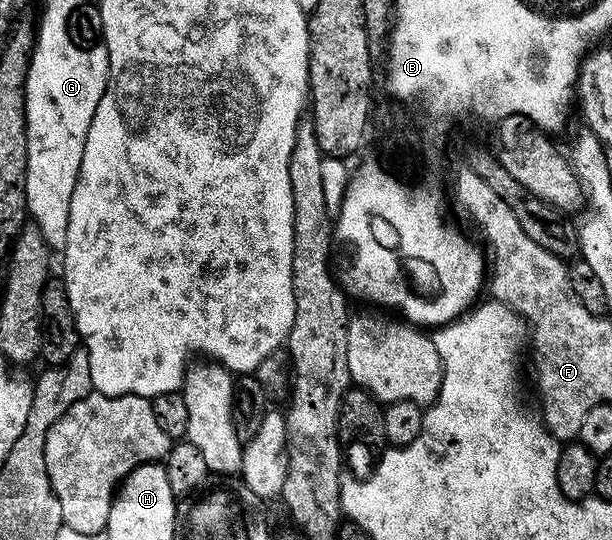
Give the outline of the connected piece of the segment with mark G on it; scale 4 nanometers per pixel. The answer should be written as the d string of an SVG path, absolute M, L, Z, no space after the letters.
M38 21L36 33L36 47L32 51L32 59L28 63L28 78L24 84L24 106L26 107L26 135L28 136L28 174L26 175L26 199L32 197L32 203L28 206L28 213L36 219L35 224L45 239L48 240L49 250L62 251L66 247L66 227L70 219L70 195L74 195L74 183L80 174L82 167L82 151L86 147L86 135L90 131L90 119L94 119L94 111L104 94L104 88L108 85L108 48L103 43L92 49L81 49L79 45L70 43L48 42L48 21Z

